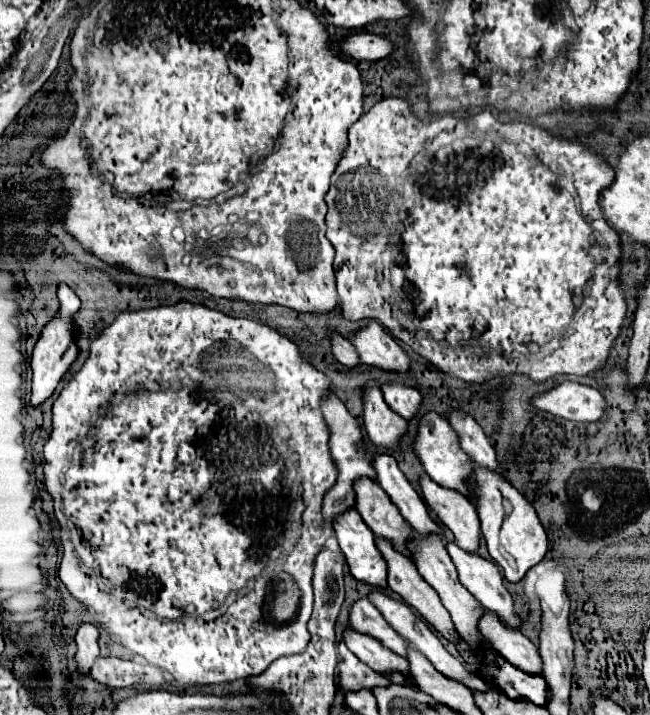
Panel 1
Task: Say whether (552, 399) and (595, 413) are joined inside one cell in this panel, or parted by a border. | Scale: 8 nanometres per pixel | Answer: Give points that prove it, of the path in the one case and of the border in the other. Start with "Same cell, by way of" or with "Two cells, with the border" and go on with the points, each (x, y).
Same cell, by way of (573, 394), (589, 413)

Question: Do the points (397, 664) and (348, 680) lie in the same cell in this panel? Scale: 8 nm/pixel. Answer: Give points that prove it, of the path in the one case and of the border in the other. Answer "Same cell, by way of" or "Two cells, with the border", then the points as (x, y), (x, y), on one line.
Two cells, with the border (342, 641), (345, 641), (347, 648), (357, 658), (360, 658), (367, 664), (369, 668), (385, 675)

